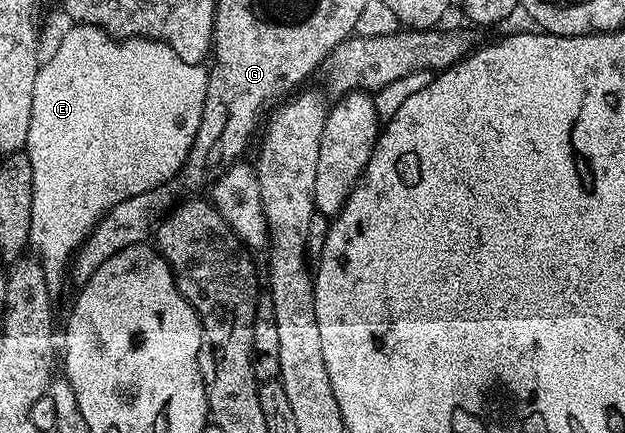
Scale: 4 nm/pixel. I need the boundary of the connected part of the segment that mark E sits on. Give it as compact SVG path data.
M71 25L63 35L63 40L55 47L51 60L44 62L37 73L37 85L33 85L33 118L29 120L29 137L25 148L29 157L29 165L33 165L33 213L31 214L31 241L35 247L34 254L41 260L47 278L47 288L59 293L65 283L65 272L76 251L87 240L87 234L95 227L98 219L113 205L125 201L129 197L137 197L141 193L151 191L163 183L171 183L178 176L191 152L199 126L201 113L207 96L207 71L200 64L181 61L177 53L162 39L136 37L122 41L110 36L101 27Z

